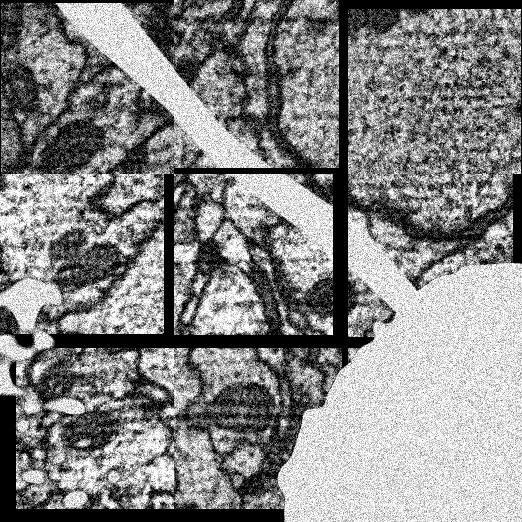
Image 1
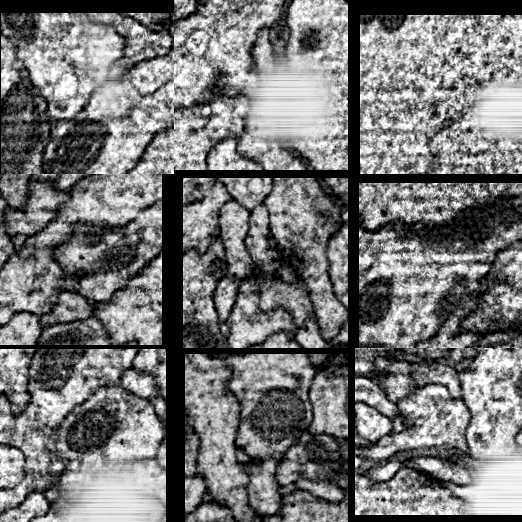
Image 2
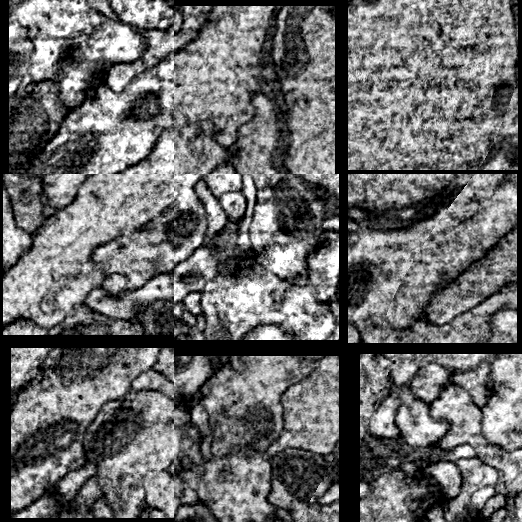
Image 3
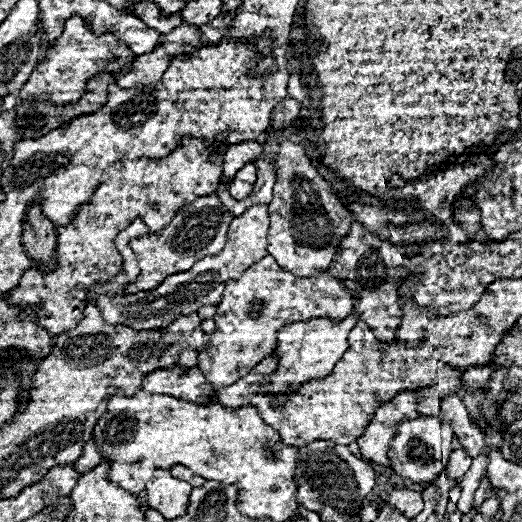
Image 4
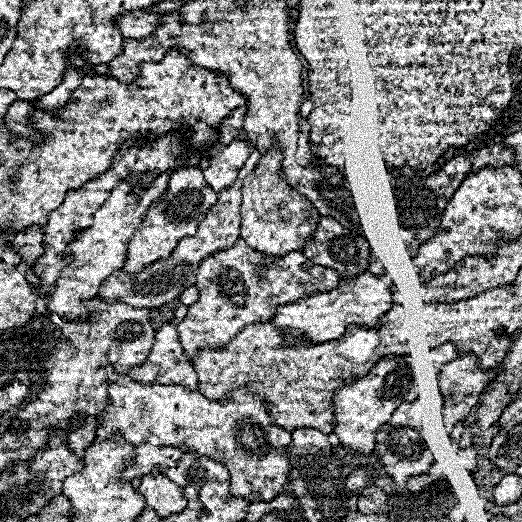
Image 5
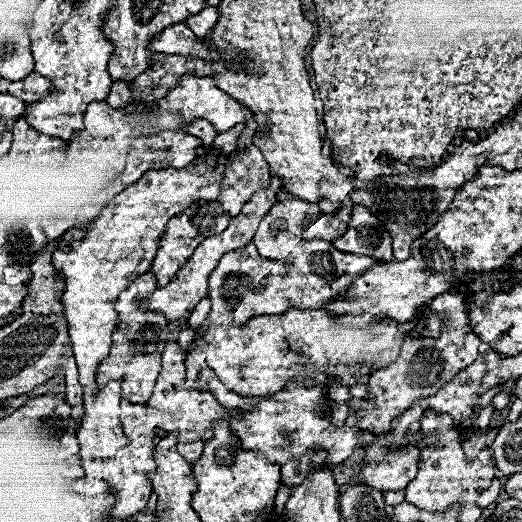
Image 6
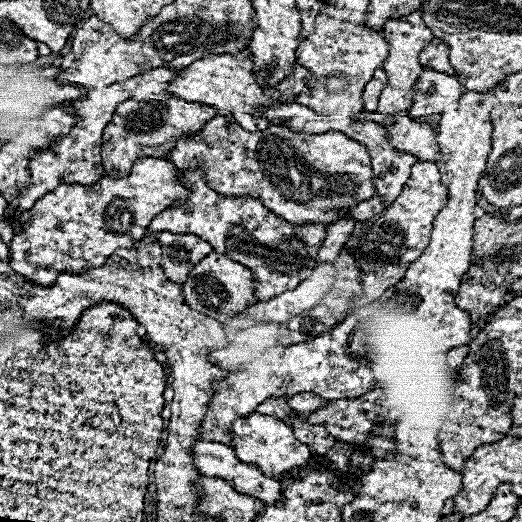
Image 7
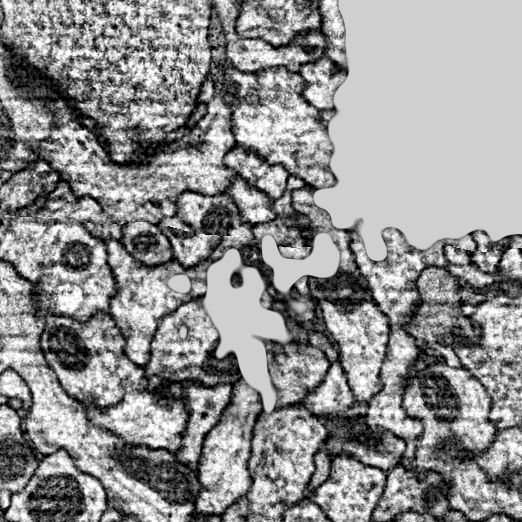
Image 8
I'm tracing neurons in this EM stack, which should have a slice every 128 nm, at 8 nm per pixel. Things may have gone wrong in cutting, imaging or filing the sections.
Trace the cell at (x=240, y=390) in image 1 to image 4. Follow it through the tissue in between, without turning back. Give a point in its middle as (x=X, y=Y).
(x=307, y=350)

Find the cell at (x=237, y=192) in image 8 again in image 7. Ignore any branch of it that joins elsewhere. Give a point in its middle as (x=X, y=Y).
(x=289, y=303)

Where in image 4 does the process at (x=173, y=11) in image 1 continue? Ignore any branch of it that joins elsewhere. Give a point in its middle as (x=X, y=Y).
(x=203, y=11)

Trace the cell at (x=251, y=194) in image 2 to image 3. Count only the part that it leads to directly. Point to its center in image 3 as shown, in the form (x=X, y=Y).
(x=225, y=175)

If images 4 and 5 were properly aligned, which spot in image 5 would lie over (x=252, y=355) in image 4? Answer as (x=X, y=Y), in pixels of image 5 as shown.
(x=234, y=338)

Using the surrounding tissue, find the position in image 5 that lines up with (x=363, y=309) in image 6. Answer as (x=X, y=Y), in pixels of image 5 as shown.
(x=339, y=314)

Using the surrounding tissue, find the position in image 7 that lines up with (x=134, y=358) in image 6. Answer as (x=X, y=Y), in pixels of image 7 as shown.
(x=414, y=211)

